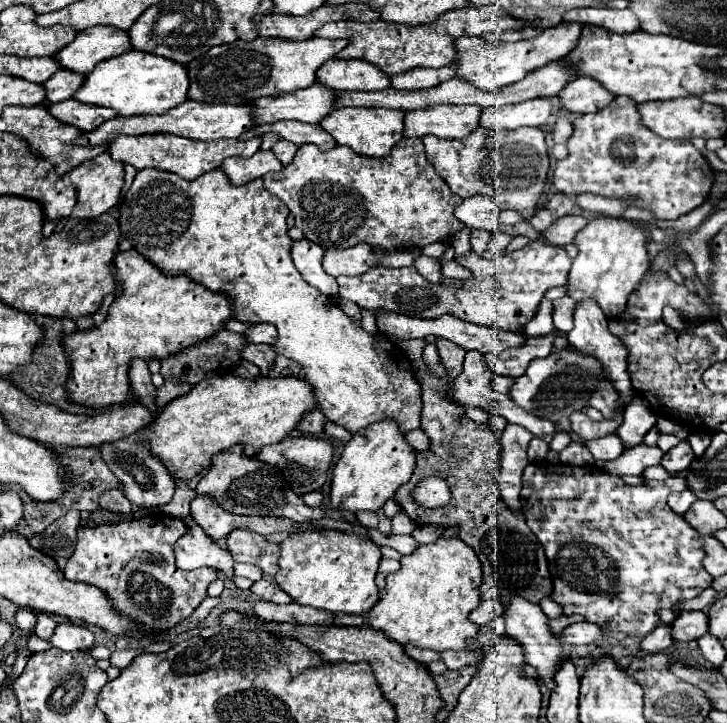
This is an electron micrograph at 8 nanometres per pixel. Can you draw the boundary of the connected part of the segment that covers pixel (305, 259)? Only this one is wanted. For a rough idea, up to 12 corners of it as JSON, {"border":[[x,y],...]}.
{"border":[[294,241],[292,261],[312,287],[338,299],[336,279],[320,265],[324,249]]}

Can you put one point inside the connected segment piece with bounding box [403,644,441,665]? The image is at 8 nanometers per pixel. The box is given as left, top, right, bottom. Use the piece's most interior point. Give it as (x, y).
(426, 656)

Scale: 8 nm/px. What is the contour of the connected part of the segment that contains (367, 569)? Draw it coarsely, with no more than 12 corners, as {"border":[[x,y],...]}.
{"border":[[336,529],[282,541],[298,605],[364,615],[382,555]]}

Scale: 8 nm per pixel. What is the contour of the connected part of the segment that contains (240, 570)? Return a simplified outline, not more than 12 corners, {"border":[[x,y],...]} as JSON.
{"border":[[236,563],[234,575],[258,581],[262,577],[260,569],[248,563]]}

